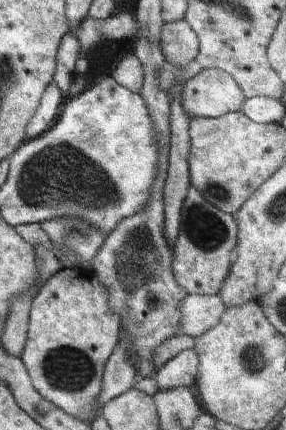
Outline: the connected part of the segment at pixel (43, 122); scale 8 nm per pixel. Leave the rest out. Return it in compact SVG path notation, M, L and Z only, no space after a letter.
M56 83L50 84L42 96L40 105L27 123L25 141L36 139L47 132L61 114L62 105L67 97L60 91Z

